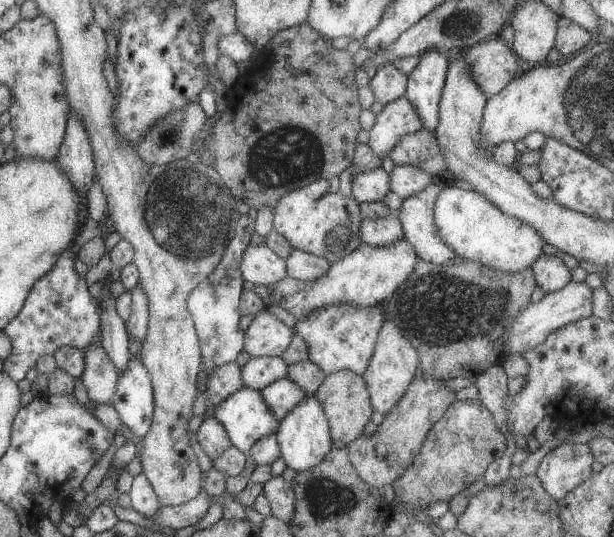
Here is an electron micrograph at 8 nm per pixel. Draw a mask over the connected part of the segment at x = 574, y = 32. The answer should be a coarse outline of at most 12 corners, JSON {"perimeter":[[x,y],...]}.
{"perimeter":[[559,16],[553,47],[560,56],[554,68],[566,56],[589,42],[591,34],[568,18]]}

